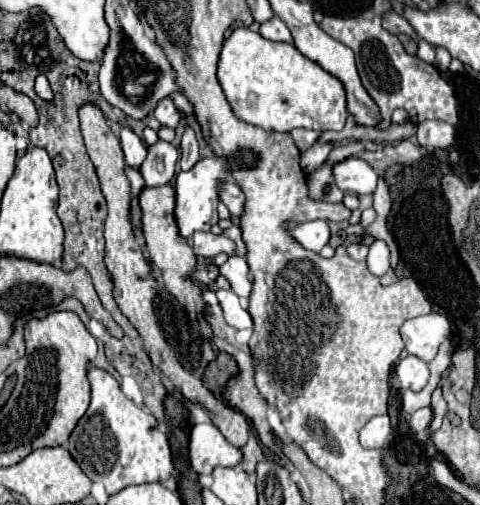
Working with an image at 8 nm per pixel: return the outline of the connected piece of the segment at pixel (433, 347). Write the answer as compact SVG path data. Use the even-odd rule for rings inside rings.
M429 313L425 317L415 317L405 321L401 327L401 335L405 337L405 347L411 355L431 361L435 359L441 343L449 337L451 325L445 315Z

